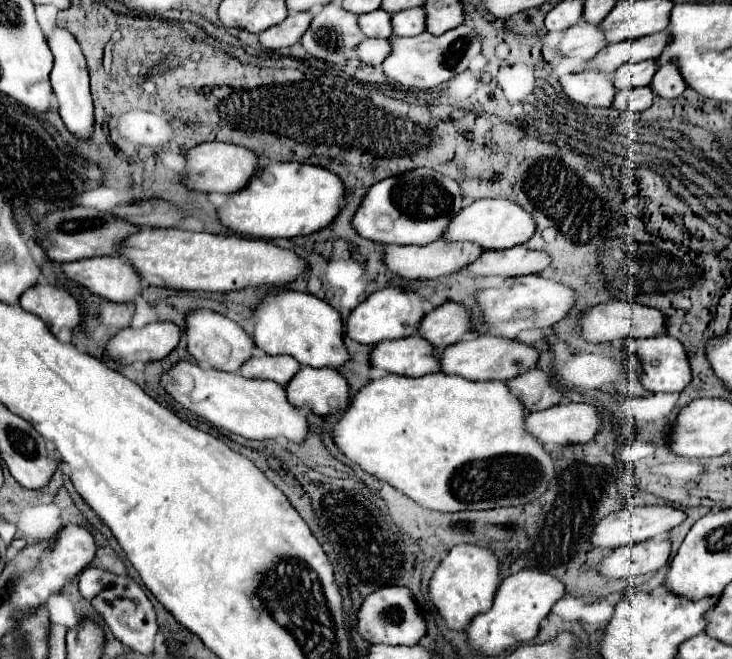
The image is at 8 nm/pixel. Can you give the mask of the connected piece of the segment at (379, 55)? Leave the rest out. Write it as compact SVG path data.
M364 39L356 49L358 59L366 65L382 65L386 53L390 53L390 45L386 39Z

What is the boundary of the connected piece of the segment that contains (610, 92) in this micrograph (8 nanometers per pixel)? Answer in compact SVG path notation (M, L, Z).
M598 71L562 75L560 85L570 101L584 107L610 107L616 95L610 75Z

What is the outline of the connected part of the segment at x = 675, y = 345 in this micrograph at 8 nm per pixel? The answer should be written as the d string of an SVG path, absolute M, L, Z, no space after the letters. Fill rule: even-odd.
M660 333L656 337L648 337L648 339L624 339L620 341L620 347L626 355L636 357L642 363L642 373L630 373L630 381L638 381L644 389L652 391L652 393L678 393L682 391L688 383L692 383L692 373L690 373L690 363L688 363L688 355L684 345L668 335L668 333Z

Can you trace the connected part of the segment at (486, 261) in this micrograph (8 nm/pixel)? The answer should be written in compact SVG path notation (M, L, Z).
M512 247L502 251L484 251L478 261L464 267L462 271L478 277L516 277L540 273L550 265L550 257L540 251L530 251L526 247Z

